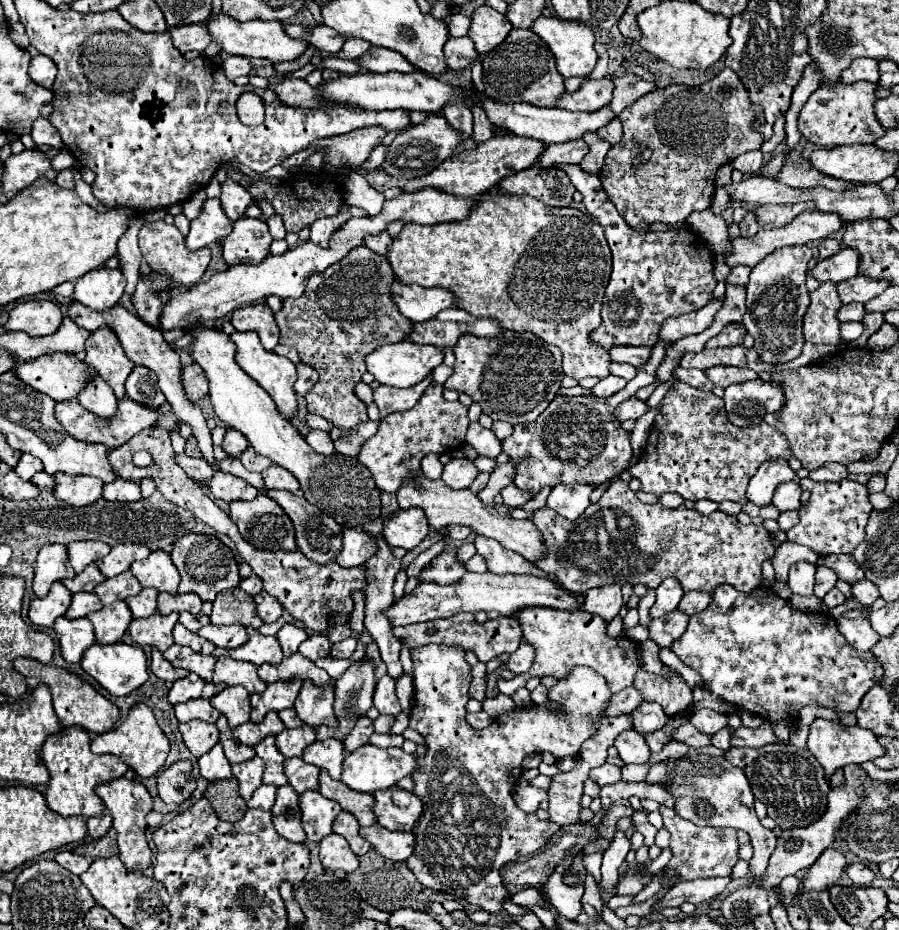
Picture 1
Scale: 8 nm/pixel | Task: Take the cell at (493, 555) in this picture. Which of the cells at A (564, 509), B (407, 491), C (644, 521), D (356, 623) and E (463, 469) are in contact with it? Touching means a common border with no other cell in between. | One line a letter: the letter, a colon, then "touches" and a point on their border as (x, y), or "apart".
A: apart
B: touches (505, 546)
C: touches (540, 570)
D: apart
E: apart

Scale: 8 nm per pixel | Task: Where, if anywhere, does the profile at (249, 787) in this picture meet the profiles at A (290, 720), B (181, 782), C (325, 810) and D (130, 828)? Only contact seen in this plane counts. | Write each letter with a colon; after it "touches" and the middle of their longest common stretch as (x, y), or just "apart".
A: apart
B: apart
C: apart
D: apart

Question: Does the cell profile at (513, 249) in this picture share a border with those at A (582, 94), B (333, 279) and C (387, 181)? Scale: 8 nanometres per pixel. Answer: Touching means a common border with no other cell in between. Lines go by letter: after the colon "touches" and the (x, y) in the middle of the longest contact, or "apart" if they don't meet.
A: apart
B: touches (391, 267)
C: touches (484, 192)

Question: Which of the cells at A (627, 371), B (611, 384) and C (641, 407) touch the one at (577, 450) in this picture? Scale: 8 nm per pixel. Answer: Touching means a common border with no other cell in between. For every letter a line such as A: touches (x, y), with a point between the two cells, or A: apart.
A: touches (634, 376)
B: touches (611, 394)
C: touches (617, 406)

